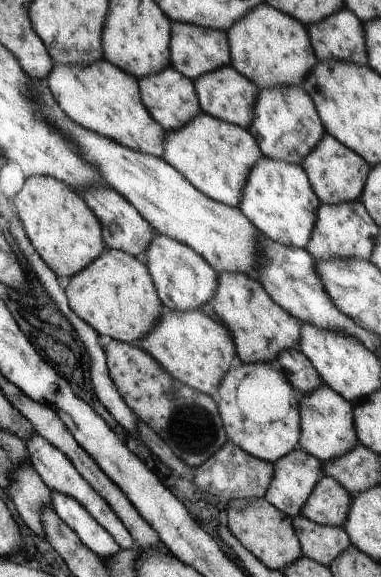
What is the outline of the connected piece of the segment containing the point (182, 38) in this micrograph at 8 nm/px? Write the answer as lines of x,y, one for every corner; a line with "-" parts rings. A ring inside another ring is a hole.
172,21
173,28
170,35
169,50
171,53
171,65
176,71
181,72
191,80
195,80
210,74
214,70
228,66
231,63
231,53
229,52
229,39
226,32
220,29
211,29

